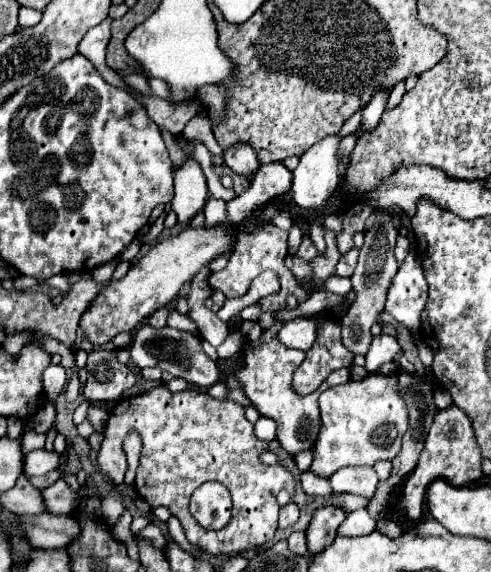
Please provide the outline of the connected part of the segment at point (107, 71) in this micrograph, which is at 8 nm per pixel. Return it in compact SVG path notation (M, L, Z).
M105 18L101 24L91 28L83 36L83 40L79 42L79 54L87 56L87 60L91 60L95 64L95 70L99 70L103 80L107 80L111 86L127 88L127 84L121 80L121 76L117 76L117 72L105 64L105 48L109 44L109 40L111 40L111 18Z

